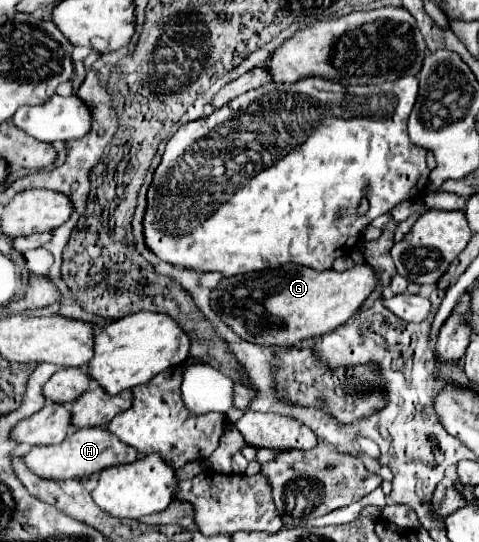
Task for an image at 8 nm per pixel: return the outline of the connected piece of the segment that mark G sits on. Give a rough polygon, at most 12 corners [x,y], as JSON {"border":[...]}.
{"border":[[281,266],[223,278],[217,316],[291,346],[347,322],[373,266]]}

